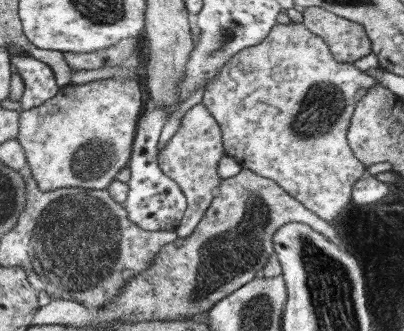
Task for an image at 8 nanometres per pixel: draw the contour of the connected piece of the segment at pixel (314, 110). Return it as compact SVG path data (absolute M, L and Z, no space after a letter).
M275 23L268 32L268 35L259 44L241 49L229 58L228 61L221 68L221 72L215 74L213 79L204 86L202 101L200 102L207 108L209 114L215 119L220 128L220 139L224 148L224 154L234 158L235 162L241 167L245 167L263 178L276 182L290 197L298 200L306 210L313 212L319 218L333 225L352 204L350 192L353 183L358 178L368 175L366 168L353 156L352 150L347 144L346 130L348 129L349 121L357 101L355 92L359 88L367 89L373 87L377 83L376 80L373 77L366 76L365 73L361 73L351 63L339 63L336 61L332 57L328 46L323 42L323 39L309 32L303 23Z

